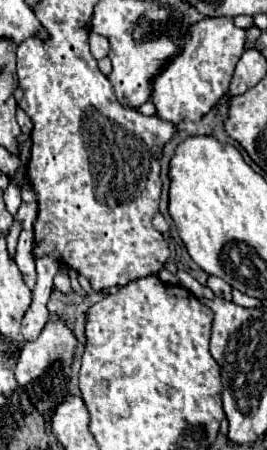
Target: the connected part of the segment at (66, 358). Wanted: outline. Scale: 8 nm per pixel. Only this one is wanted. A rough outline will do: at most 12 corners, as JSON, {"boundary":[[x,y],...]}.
{"boundary":[[52,316],[40,338],[24,344],[18,384],[40,378],[52,364],[72,366],[76,336]]}

